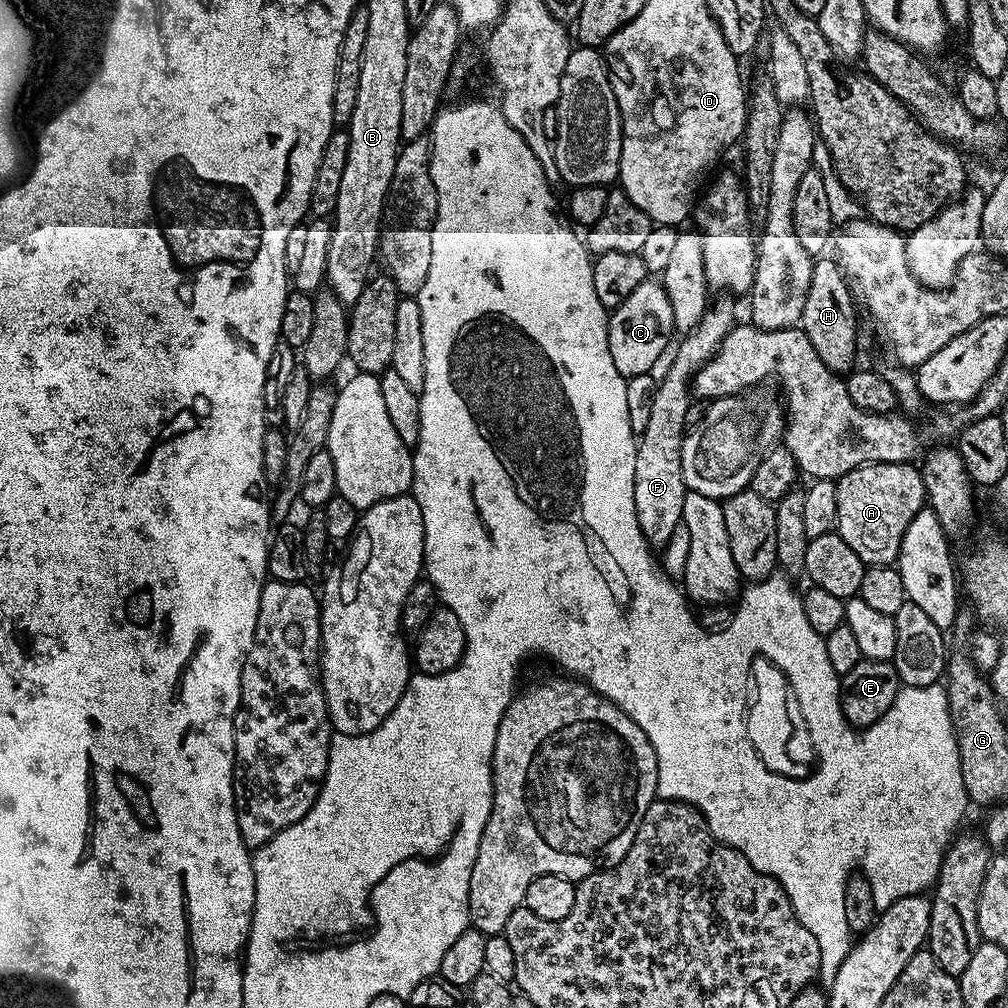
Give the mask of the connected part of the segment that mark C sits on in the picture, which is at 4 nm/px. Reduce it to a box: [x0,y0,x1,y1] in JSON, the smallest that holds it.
[608,278,674,378]

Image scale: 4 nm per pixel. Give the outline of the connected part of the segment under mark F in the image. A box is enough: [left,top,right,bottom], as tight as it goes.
[634,299,738,550]

